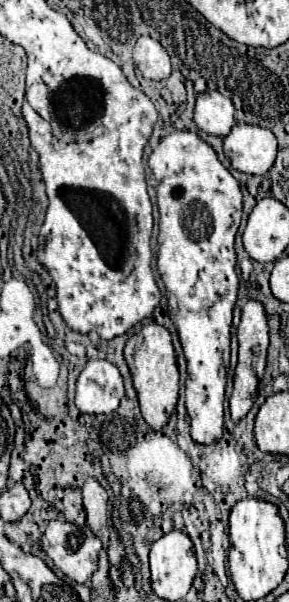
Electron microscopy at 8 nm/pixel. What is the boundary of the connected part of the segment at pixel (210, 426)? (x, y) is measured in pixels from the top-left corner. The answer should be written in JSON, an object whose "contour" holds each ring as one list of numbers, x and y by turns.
{"contour":[[175,130,171,134,167,134,165,138,159,140,159,144,153,148,151,156,149,156,149,168,153,170,155,180,159,182,157,186,157,204,159,204,159,252,157,252,157,268,159,274,167,286,167,306,171,310,171,318,177,324,179,330,179,340,187,358,187,382,185,382,185,406,187,406,187,414,191,418,191,438,199,444,213,444,215,440,221,438,223,434,223,402,225,402,225,374,227,374,227,366,229,366,229,346,231,346,231,314,233,314,233,306,237,302,237,288,239,288,239,276,235,274,235,248,233,248,233,240,235,234,239,230,239,222,241,222,241,208,243,208,243,194,241,194,241,186,239,180,233,178,233,174,219,162,215,150,197,134,197,132,189,132,189,130]]}

